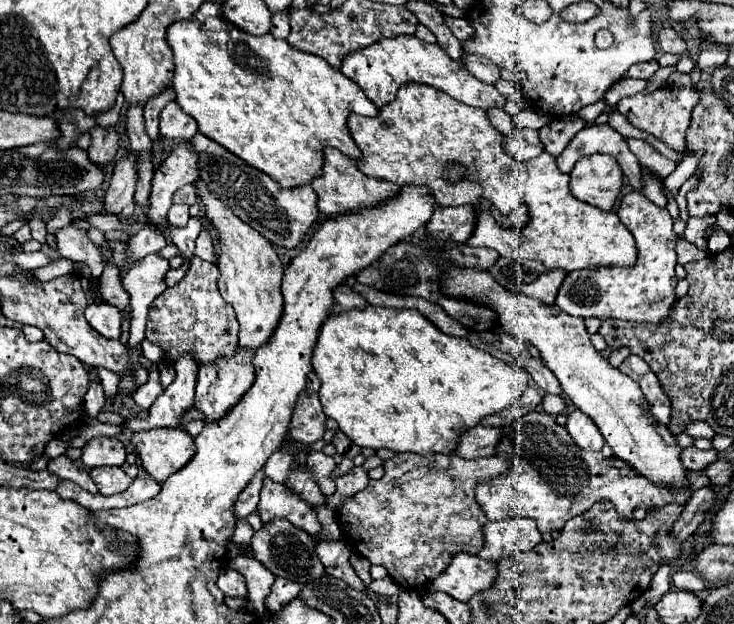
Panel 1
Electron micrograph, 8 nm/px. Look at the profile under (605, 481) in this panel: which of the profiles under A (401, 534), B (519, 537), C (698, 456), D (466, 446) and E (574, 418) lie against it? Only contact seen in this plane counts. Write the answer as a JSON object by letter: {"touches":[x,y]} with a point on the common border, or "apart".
{"A":{"touches":[491,480]},"B":{"touches":[520,517]},"C":{"touches":[696,471]},"D":{"touches":[499,440]},"E":{"touches":[579,445]}}

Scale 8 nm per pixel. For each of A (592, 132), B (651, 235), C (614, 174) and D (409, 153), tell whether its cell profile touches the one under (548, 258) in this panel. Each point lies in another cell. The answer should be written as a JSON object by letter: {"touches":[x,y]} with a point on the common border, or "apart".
{"A":{"touches":[560,169]},"B":{"touches":[615,266]},"C":{"touches":[585,201]},"D":{"touches":[521,183]}}

